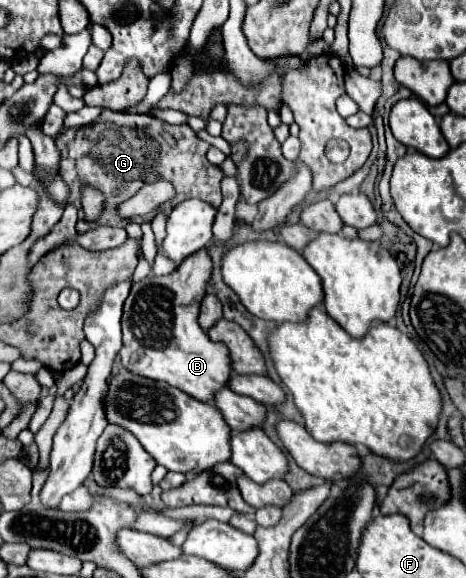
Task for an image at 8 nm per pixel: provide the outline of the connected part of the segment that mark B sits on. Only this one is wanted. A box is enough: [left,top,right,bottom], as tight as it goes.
[120,250,230,402]

